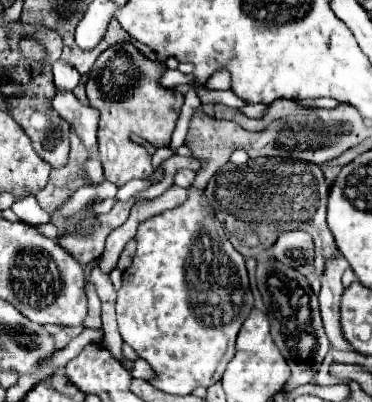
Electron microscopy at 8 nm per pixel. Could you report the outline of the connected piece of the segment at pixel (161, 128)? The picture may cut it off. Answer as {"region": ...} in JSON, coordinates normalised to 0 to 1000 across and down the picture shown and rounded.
{"region":[[[328,104],[296,114],[263,139],[247,174],[237,179],[231,234],[242,264],[269,279],[263,313],[263,378],[280,418],[280,443],[317,468],[360,443],[398,443],[409,433],[409,398],[392,358],[452,363],[495,239],[462,219],[430,214],[446,164],[409,154],[360,109]]]}

